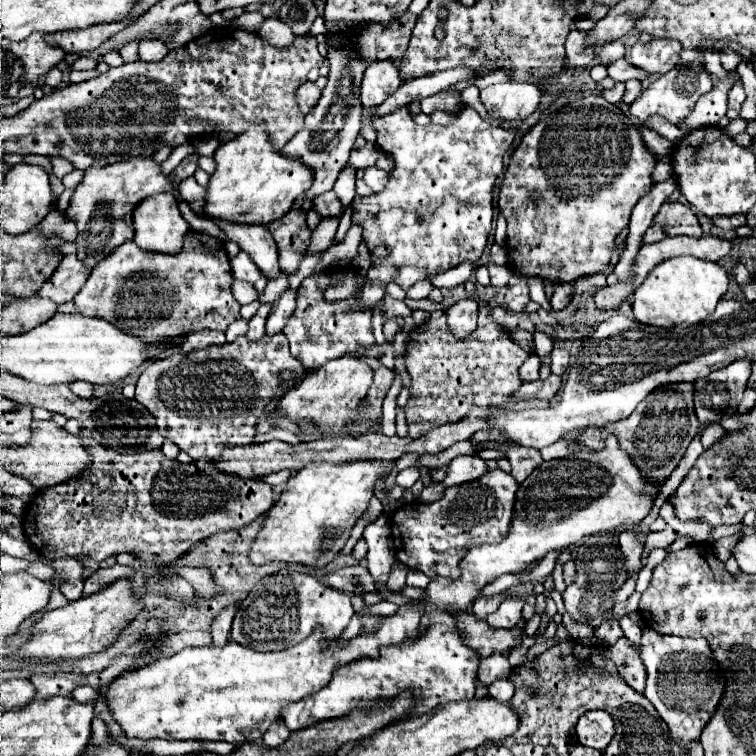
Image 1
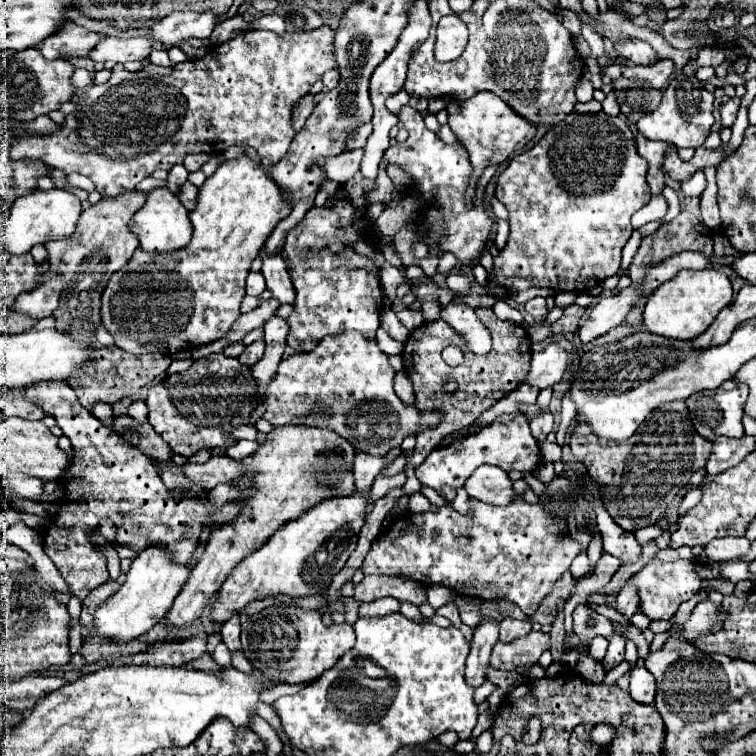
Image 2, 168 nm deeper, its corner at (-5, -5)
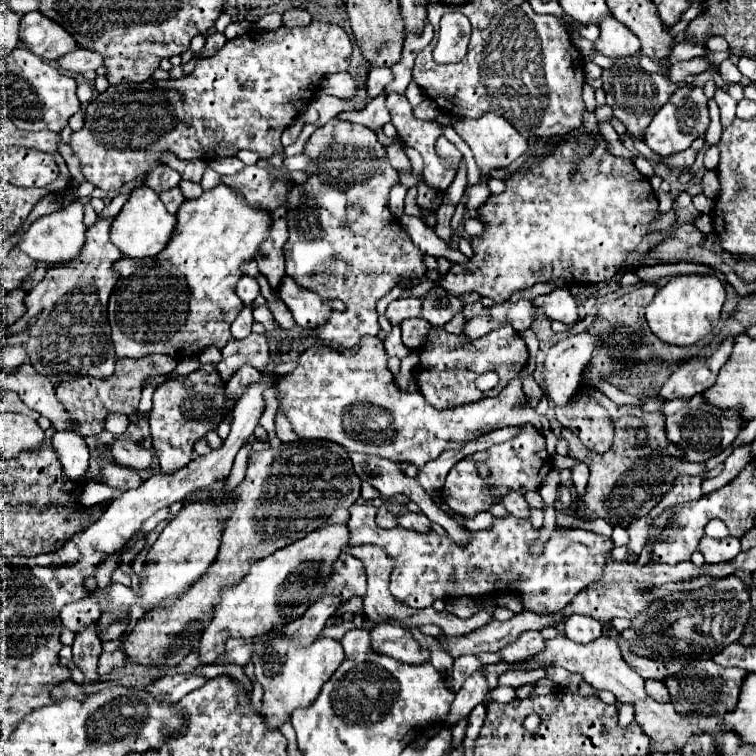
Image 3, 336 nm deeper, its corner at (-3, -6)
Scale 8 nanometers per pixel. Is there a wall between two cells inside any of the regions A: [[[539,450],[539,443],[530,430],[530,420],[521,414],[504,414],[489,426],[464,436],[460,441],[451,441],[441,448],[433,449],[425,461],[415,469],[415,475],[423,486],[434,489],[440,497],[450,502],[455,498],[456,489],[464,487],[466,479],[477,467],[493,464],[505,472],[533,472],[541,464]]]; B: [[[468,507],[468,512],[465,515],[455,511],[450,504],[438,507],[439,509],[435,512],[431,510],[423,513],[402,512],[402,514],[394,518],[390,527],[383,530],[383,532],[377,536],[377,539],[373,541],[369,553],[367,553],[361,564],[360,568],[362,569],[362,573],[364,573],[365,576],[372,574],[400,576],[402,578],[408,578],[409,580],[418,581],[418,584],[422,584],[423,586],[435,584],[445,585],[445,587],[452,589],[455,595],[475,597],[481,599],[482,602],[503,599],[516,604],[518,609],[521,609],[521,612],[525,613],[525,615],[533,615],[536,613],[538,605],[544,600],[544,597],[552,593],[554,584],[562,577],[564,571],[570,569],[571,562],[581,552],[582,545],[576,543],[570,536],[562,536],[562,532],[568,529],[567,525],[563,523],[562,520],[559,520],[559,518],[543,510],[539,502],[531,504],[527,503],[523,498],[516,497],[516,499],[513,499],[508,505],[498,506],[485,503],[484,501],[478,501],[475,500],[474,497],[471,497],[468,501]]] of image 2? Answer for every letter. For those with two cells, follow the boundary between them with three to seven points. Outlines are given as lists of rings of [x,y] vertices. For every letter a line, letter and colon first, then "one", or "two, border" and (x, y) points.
A: one
B: one

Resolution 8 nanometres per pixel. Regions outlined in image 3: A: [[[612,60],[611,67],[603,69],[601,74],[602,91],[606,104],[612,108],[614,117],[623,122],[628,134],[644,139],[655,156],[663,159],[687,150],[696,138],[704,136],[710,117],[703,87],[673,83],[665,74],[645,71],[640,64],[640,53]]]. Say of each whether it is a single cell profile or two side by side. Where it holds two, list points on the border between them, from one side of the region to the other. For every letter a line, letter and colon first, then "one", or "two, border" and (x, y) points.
A: two, border (685, 84), (654, 114), (642, 132), (644, 138)

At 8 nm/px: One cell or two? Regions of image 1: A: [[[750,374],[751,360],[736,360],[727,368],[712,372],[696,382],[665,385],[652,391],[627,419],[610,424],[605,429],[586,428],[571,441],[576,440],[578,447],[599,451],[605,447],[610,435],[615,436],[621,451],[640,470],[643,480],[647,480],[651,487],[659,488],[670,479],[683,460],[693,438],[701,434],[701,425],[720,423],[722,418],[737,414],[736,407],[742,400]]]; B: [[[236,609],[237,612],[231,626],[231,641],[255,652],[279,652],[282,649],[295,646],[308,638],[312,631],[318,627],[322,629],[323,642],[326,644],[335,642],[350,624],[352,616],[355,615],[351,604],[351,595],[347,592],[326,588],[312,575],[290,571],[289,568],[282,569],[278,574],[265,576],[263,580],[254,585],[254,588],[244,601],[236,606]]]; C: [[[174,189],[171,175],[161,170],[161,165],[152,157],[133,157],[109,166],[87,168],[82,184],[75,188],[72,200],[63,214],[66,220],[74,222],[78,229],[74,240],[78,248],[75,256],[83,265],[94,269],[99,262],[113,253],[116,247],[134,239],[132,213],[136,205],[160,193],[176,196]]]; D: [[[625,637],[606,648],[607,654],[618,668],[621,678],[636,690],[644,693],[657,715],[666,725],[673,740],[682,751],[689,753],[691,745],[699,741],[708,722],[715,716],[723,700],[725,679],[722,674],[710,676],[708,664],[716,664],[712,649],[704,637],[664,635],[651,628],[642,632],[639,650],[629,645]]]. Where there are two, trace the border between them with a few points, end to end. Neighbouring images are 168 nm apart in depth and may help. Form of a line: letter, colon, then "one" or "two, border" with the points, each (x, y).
A: two, border (693, 383), (693, 409), (700, 425)
B: one
C: one
D: two, border (638, 650), (640, 661), (646, 673), (644, 692)

